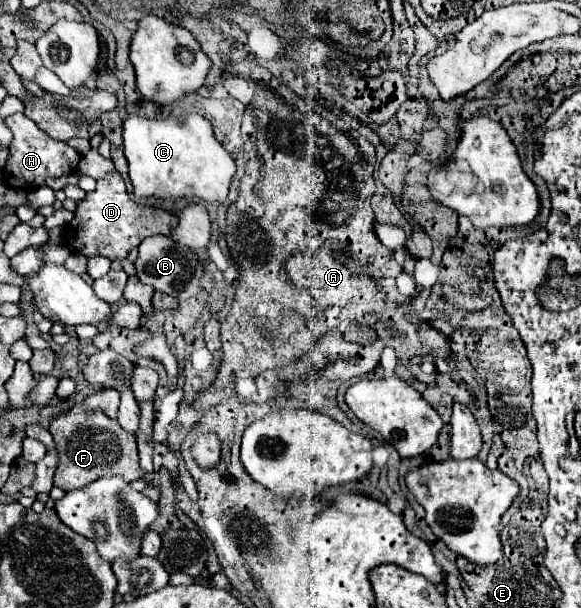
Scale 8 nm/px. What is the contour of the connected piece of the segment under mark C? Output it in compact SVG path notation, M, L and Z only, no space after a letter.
M129 115L123 121L125 157L129 163L129 177L133 181L133 195L181 199L197 197L203 201L223 203L235 175L235 161L215 139L211 123L201 115L143 119Z

